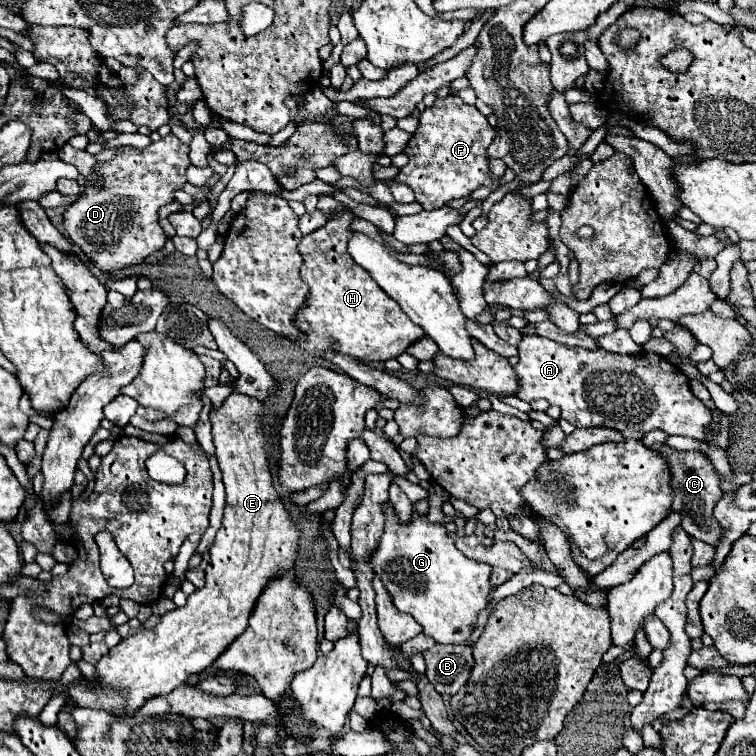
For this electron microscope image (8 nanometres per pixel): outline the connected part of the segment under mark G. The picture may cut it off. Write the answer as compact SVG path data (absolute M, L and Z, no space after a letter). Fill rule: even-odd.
M390 502L382 504L384 512L384 532L380 536L378 548L370 556L370 568L376 576L384 582L392 604L400 612L408 612L414 620L424 628L426 636L432 636L440 644L464 644L472 634L470 624L476 622L480 610L488 606L488 588L490 588L490 566L484 562L476 562L466 558L456 546L454 540L448 536L444 524L428 522L426 516L414 514L408 524L400 524L394 508Z

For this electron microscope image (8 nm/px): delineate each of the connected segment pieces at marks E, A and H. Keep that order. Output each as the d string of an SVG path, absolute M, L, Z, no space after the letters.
M238 392L230 394L218 410L210 412L216 456L220 462L222 480L226 486L226 508L224 508L222 528L218 530L216 542L210 548L210 564L206 566L206 584L204 588L188 596L186 606L160 616L160 622L152 630L140 628L136 634L124 638L96 664L96 682L122 692L126 698L124 712L120 716L134 716L144 706L146 700L172 692L176 686L184 684L192 674L200 674L208 666L212 666L216 656L220 656L224 648L228 648L228 644L236 636L240 636L244 628L248 626L252 606L258 600L264 586L272 578L276 578L278 572L282 574L294 568L300 530L290 520L286 512L286 504L280 502L276 496L272 476L268 470L268 456L264 450L266 438L260 428L260 420L262 420L260 412L262 412L262 404L256 398L238 394Z
M526 334L518 344L518 350L520 350L520 362L514 366L514 370L520 380L520 392L516 392L516 396L526 402L532 402L536 398L548 400L552 406L558 406L562 410L562 418L574 424L576 428L592 428L592 426L612 428L620 432L624 438L632 440L640 440L644 432L664 430L670 436L688 436L700 442L708 442L706 432L712 420L710 410L692 394L688 376L660 354L640 352L634 356L624 356L606 350L570 348L536 334L534 336Z
M320 196L318 208L324 212L340 210L340 214L336 214L324 228L306 234L298 246L304 260L300 276L310 286L310 292L294 318L298 332L306 334L306 340L296 344L312 358L324 358L324 352L336 350L364 364L386 362L400 356L414 340L422 338L424 332L404 316L402 308L396 306L396 302L392 302L392 298L376 286L372 276L356 266L348 254L346 244L352 236L350 224L356 216L348 208L342 208L332 196Z

